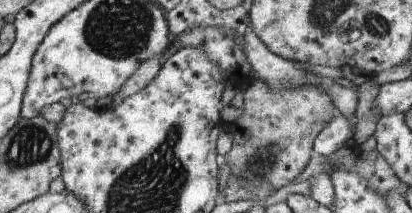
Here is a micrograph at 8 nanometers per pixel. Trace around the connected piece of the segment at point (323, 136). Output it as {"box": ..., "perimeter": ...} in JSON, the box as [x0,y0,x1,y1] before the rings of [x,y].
{"box":[314,113,354,157],"perimeter":[[[337,113],[334,119],[330,120],[328,126],[318,135],[317,142],[314,143],[314,153],[323,157],[328,157],[341,151],[348,139],[353,139],[354,128],[352,123],[342,114]]]}

